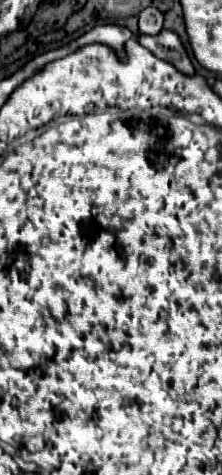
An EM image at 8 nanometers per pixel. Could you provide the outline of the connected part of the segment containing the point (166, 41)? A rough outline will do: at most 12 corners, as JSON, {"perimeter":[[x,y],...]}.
{"perimeter":[[163,28],[137,34],[141,46],[169,60],[179,72],[195,74],[181,38]]}

